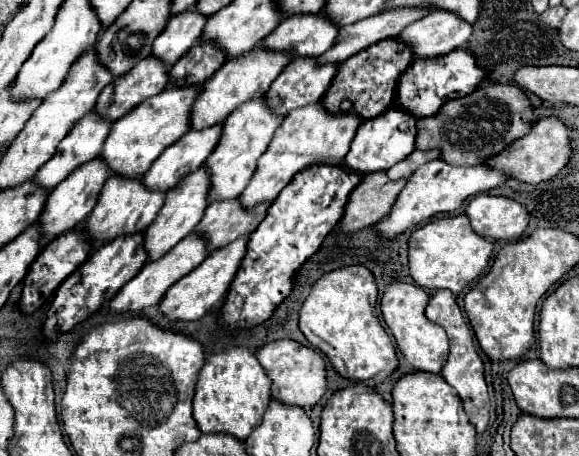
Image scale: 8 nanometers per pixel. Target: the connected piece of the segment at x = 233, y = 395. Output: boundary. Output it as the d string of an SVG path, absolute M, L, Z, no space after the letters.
M231 348L209 356L199 372L193 398L193 418L203 434L231 434L245 440L253 428L261 424L261 418L271 402L271 380L263 366L247 348Z

